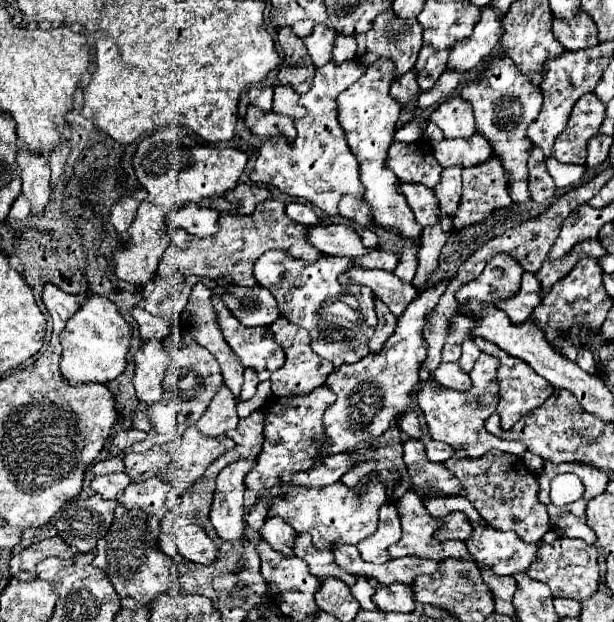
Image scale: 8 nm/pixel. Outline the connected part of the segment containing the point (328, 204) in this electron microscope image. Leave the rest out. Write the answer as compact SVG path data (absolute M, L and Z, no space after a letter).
M344 60L340 64L328 62L314 74L312 88L300 96L300 104L306 106L308 114L294 120L298 136L294 142L286 142L284 136L274 136L264 142L260 156L250 174L252 182L278 186L290 196L300 196L312 206L316 206L324 216L338 216L338 202L342 196L362 196L364 186L358 180L356 156L352 156L340 124L336 124L336 96L360 78L364 64L358 60Z

